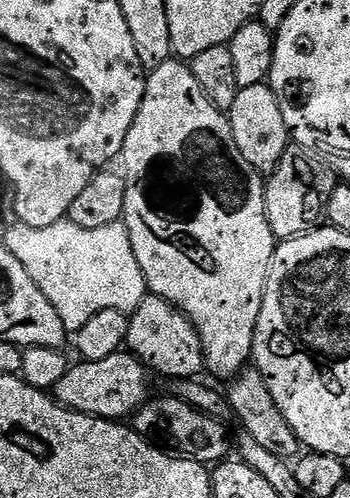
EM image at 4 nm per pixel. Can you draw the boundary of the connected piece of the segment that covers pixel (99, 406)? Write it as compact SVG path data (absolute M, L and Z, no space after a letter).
M128 350L111 354L111 358L74 363L51 389L57 403L73 412L100 416L102 420L124 421L150 399L150 373L144 364Z

